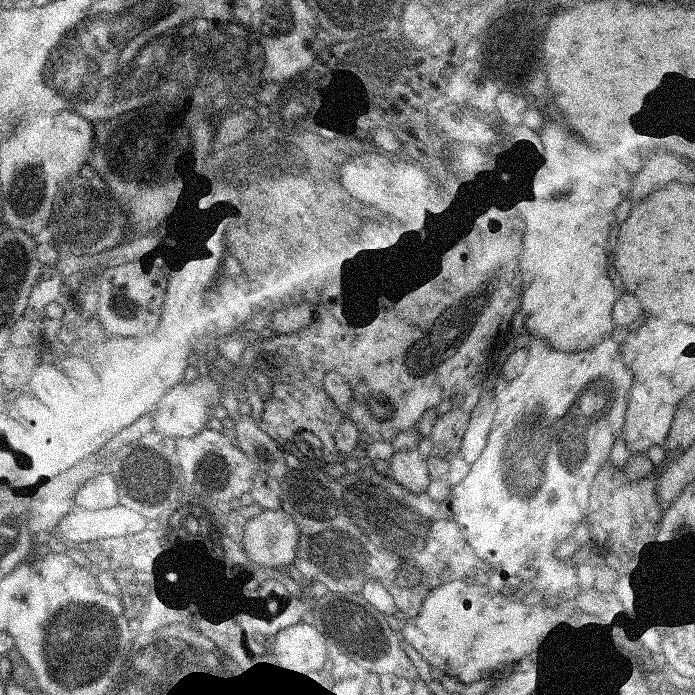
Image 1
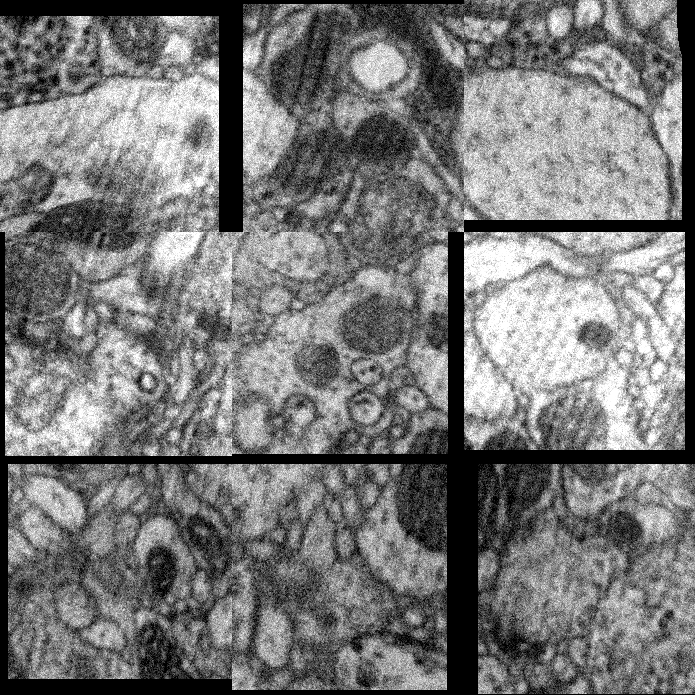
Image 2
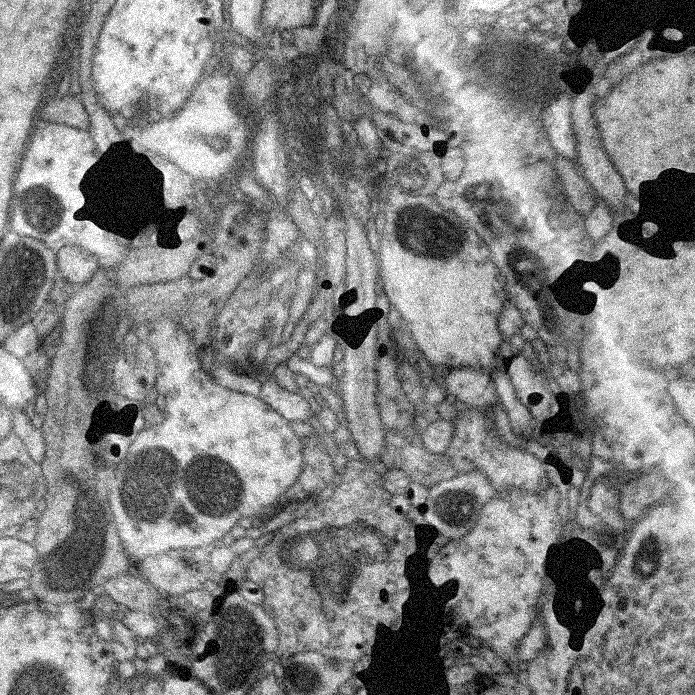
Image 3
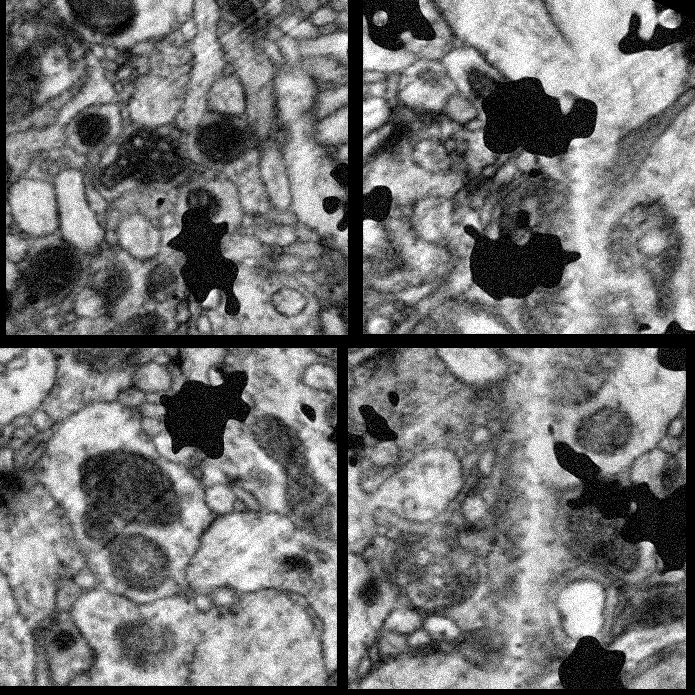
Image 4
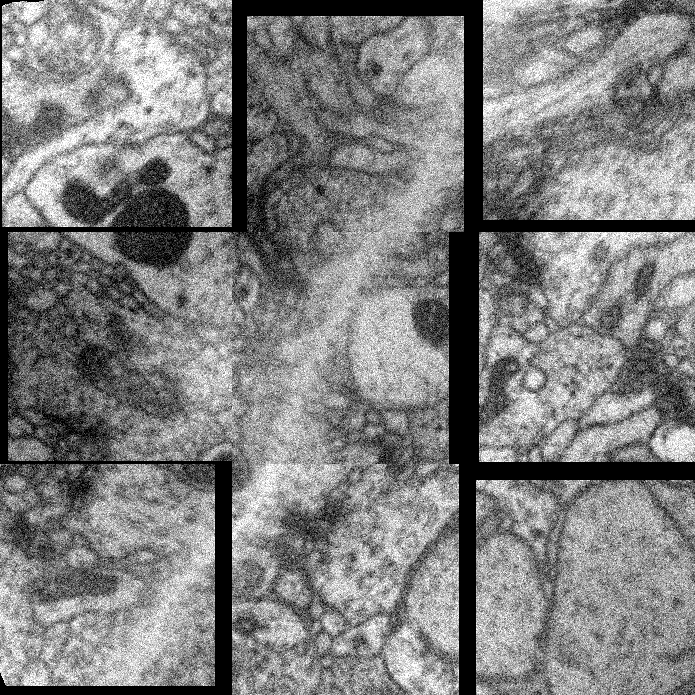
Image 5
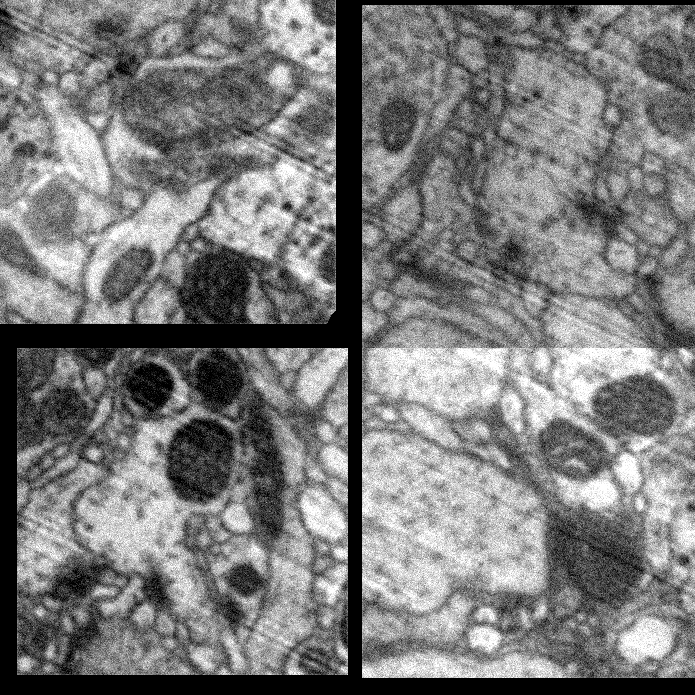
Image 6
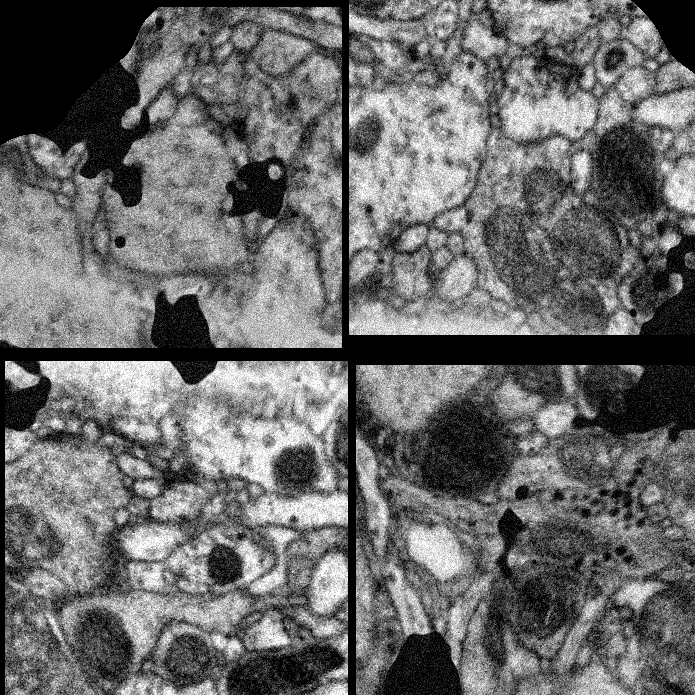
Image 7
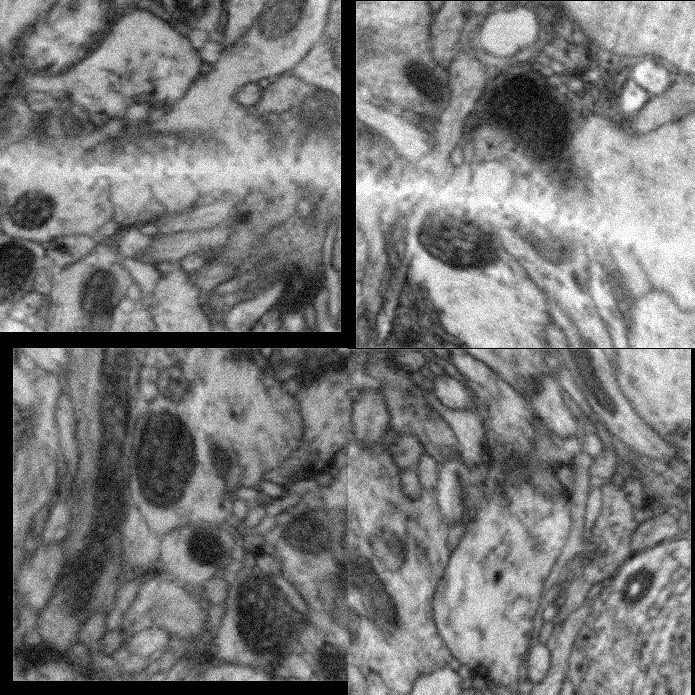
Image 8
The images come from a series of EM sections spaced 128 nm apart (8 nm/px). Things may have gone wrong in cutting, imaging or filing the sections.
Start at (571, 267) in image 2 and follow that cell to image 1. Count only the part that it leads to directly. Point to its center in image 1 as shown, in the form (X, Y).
(567, 204)

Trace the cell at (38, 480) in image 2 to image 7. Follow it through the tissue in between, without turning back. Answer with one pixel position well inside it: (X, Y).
(331, 579)

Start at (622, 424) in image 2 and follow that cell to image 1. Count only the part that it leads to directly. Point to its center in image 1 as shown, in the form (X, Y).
(675, 361)

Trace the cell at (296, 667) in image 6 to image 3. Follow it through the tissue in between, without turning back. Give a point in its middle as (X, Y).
(78, 265)

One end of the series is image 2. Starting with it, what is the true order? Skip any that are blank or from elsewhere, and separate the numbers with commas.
2, 4, 1, 7, 6, 8, 3, 5

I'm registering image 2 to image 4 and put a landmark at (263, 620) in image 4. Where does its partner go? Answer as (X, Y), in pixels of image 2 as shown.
(515, 337)

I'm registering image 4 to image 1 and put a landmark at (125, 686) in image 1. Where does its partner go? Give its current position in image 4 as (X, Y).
(45, 19)

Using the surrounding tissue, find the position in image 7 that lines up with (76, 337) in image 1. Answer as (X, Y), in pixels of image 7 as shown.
(278, 580)

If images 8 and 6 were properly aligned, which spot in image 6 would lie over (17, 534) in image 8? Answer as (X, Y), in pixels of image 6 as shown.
(340, 366)

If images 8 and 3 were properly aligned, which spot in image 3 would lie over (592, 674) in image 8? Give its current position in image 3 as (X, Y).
(604, 667)

